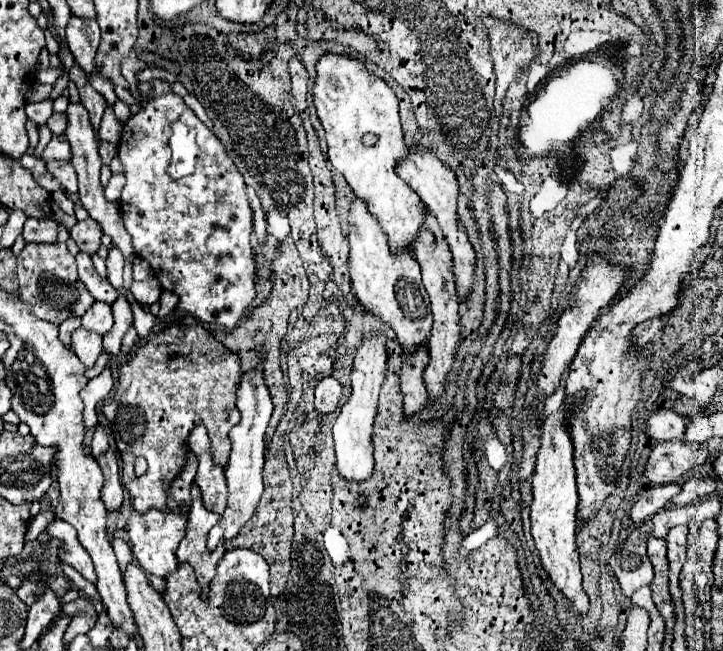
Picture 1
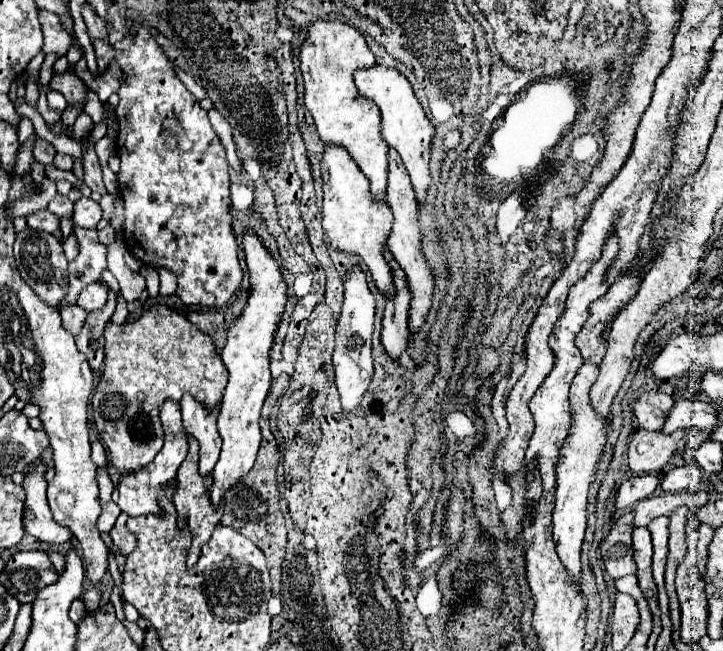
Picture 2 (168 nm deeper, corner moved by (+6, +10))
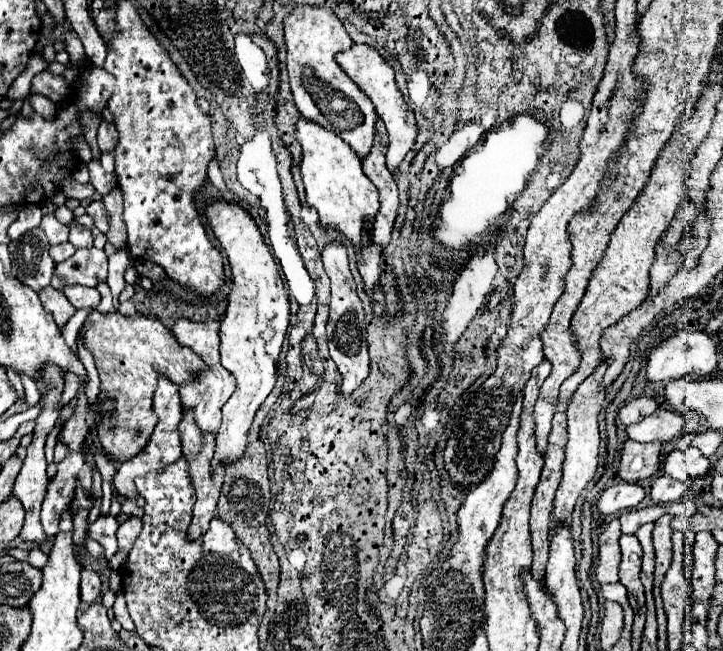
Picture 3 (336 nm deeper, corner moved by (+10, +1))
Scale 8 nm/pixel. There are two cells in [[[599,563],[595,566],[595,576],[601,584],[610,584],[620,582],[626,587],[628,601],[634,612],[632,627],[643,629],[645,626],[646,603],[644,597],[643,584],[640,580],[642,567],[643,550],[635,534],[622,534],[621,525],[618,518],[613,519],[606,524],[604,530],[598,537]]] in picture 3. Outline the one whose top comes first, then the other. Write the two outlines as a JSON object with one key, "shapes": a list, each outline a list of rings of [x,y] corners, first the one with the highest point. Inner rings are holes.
{"shapes":[[[[618,518],[606,524],[598,539],[599,563],[595,566],[595,576],[601,584],[619,582],[619,564],[622,553],[619,543],[621,525]]],[[[622,534],[619,538],[622,559],[619,564],[619,582],[626,587],[628,601],[634,612],[632,627],[645,626],[646,603],[640,580],[643,550],[635,534]]]]}

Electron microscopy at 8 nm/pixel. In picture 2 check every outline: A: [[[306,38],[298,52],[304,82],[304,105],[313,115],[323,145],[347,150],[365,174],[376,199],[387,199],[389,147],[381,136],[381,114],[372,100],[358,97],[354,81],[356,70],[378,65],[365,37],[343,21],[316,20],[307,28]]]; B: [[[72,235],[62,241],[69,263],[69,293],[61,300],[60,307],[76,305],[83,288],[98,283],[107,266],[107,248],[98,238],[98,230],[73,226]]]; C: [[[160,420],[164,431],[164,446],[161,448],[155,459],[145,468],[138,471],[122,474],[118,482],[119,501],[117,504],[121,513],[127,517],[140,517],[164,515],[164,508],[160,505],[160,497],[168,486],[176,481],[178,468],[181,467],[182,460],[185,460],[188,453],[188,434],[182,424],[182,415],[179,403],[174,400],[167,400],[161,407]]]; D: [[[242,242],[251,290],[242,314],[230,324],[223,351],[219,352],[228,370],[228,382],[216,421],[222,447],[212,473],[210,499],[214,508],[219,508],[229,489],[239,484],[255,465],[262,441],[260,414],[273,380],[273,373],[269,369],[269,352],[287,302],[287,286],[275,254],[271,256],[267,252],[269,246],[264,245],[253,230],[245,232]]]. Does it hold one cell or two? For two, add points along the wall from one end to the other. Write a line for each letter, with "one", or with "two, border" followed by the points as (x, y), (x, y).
A: one
B: two, border (72, 234), (78, 245), (78, 253), (70, 263)
C: one
D: one

